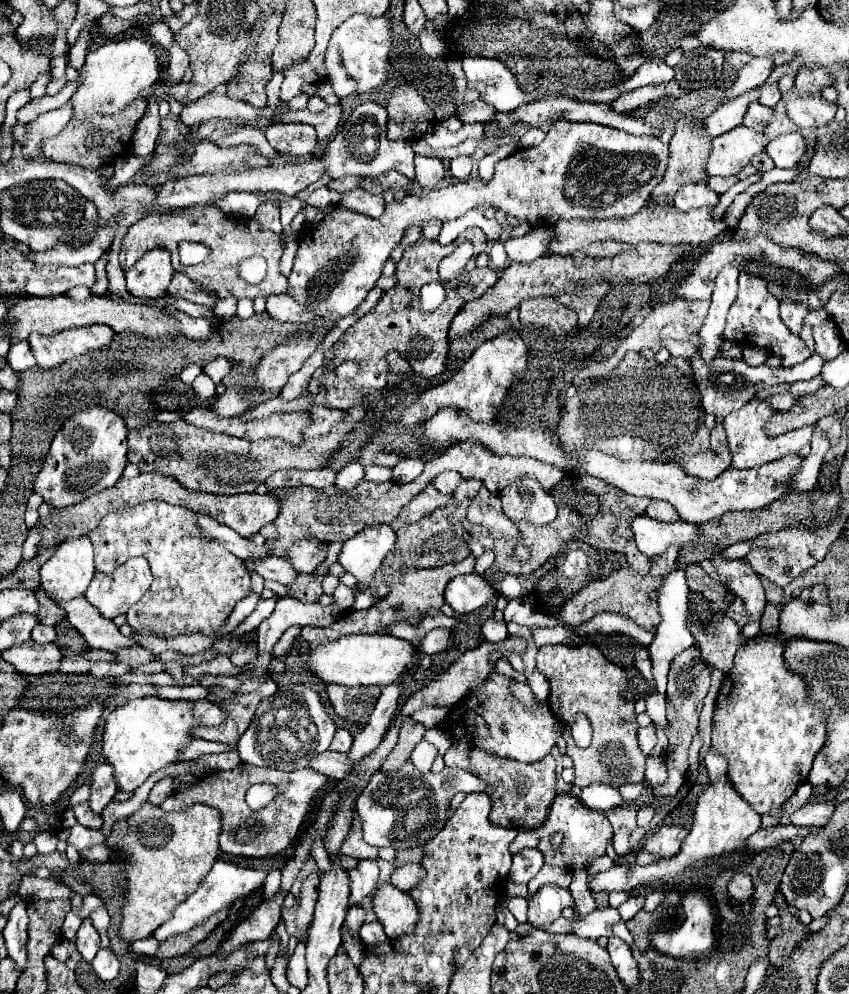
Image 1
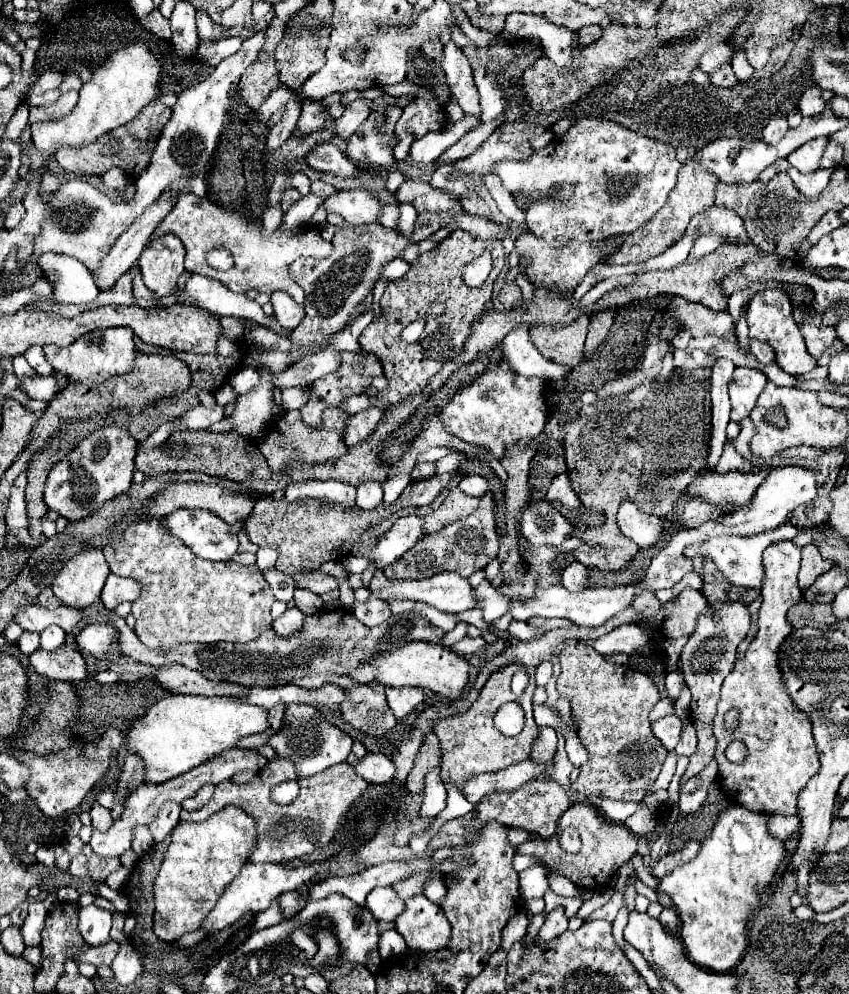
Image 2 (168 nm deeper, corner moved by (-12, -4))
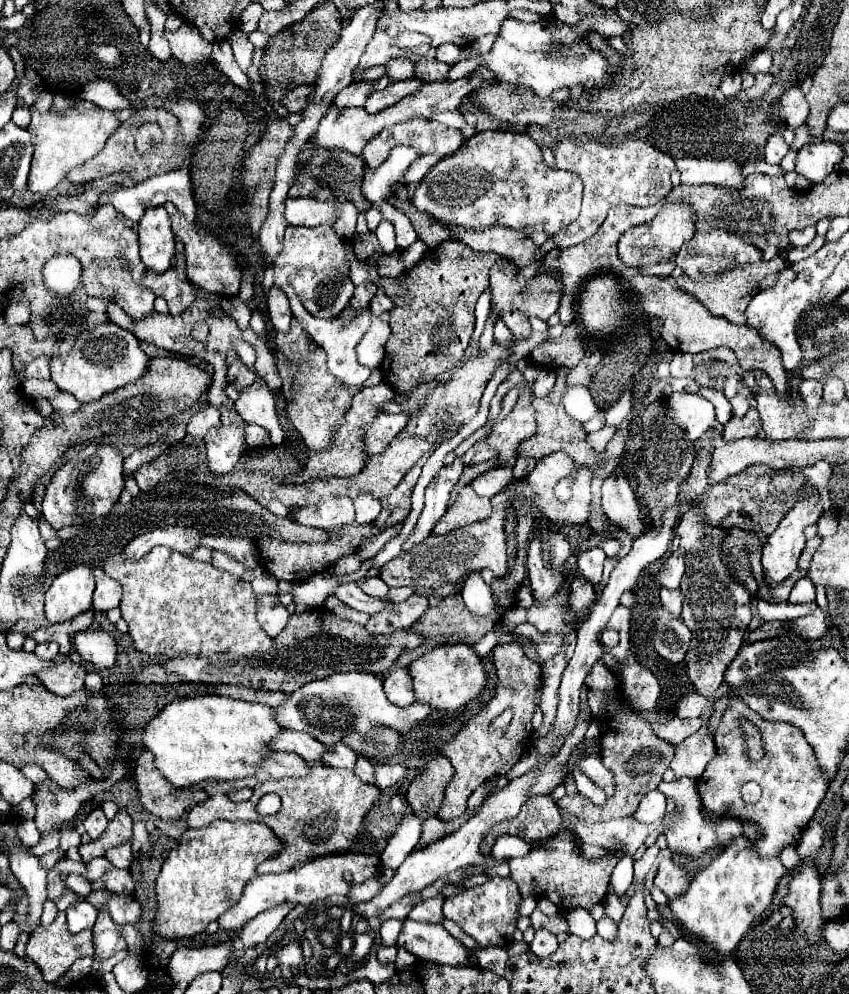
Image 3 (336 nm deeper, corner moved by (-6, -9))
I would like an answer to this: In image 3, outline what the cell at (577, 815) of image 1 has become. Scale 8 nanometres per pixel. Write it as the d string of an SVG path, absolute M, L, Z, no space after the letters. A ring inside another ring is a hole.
M560 828L556 836L532 848L526 856L510 858L508 866L510 866L510 878L518 884L522 896L530 896L532 888L536 888L540 896L550 898L560 908L570 910L570 908L590 908L604 900L612 868L618 864L618 860L620 860L618 852L608 852L598 860L586 858L580 850L580 844L574 838L574 832L570 832L568 828Z

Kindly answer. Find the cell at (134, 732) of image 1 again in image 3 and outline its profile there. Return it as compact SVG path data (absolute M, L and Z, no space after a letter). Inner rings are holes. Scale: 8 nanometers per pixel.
M194 696L166 704L142 730L142 744L154 754L154 766L176 788L192 786L202 780L236 780L256 772L258 762L270 752L266 744L276 738L280 726L272 718L272 708L224 696Z

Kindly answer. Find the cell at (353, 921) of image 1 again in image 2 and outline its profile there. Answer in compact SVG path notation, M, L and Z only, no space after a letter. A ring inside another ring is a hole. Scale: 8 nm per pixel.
M374 889L366 897L366 907L372 911L372 915L380 921L394 921L404 909L404 901L396 895L394 889Z

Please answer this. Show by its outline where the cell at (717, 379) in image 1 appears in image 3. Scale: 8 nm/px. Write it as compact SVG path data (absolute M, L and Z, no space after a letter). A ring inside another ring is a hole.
M740 382L736 396L730 398L730 406L732 406L732 416L742 418L748 410L750 410L750 400L752 400L752 388L746 386L744 382Z

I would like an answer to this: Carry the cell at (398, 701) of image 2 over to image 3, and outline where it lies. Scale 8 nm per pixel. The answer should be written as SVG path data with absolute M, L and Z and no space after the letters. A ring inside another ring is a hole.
M400 668L400 670L392 672L384 680L384 694L390 702L394 702L400 708L410 706L416 700L414 692L412 692L412 678L410 678L406 668Z

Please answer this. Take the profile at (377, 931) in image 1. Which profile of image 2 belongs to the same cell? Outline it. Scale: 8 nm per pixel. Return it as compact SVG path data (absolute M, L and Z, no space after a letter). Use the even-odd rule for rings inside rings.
M390 929L390 931L384 931L380 935L380 943L378 943L378 951L380 951L380 957L382 959L390 959L390 957L396 957L396 955L402 955L406 953L406 943L402 939L402 935L396 931L396 929Z

